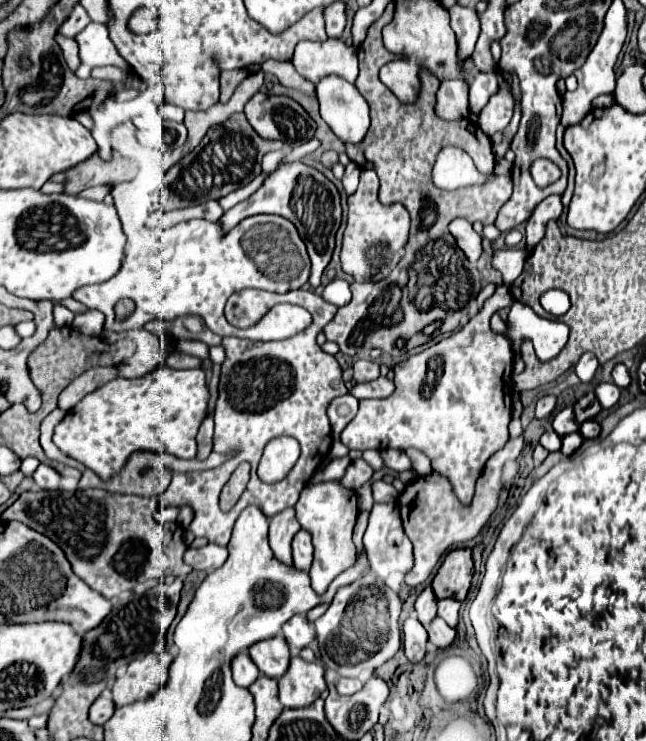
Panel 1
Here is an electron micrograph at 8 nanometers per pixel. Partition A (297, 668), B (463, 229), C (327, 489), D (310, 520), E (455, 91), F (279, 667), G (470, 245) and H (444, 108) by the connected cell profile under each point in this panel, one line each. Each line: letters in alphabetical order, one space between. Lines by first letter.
A
B G
C D
E H
F

